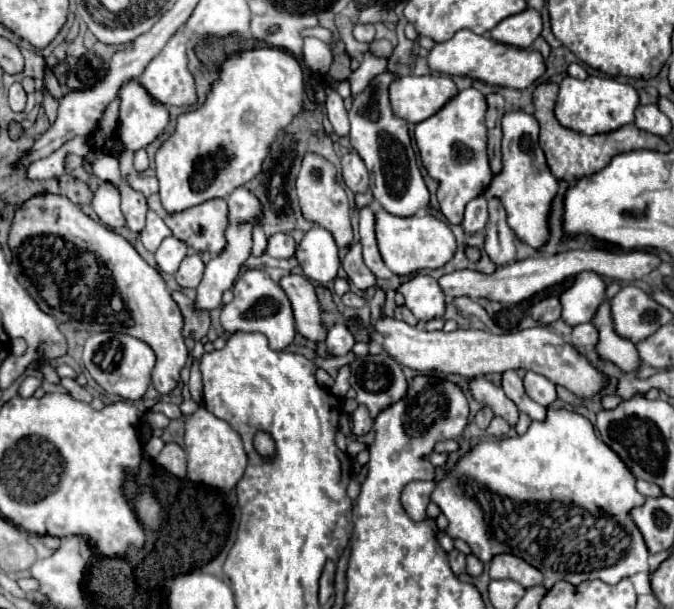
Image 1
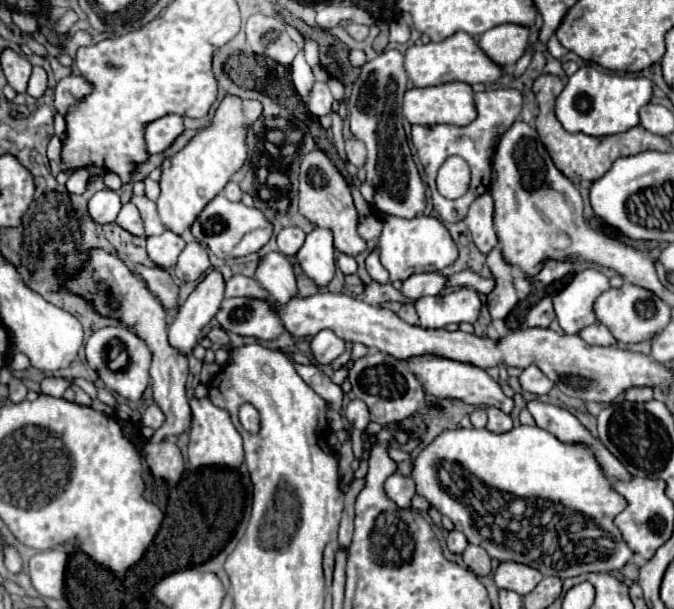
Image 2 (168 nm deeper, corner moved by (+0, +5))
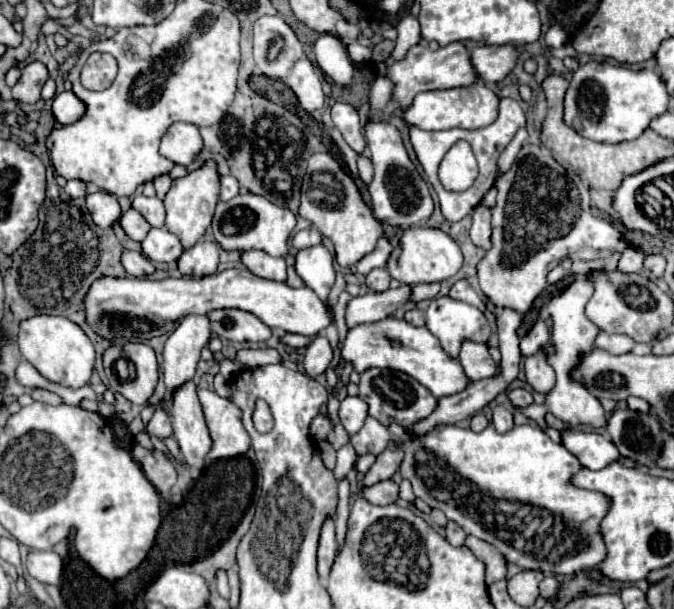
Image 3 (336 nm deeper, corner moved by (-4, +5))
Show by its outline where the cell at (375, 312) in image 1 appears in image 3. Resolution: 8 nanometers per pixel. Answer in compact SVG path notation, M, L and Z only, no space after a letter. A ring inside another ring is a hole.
M411 226L403 232L399 240L401 252L399 256L391 256L387 262L387 270L391 278L399 280L401 284L421 284L421 282L441 282L449 276L455 276L463 266L463 254L457 242L437 228L427 226Z

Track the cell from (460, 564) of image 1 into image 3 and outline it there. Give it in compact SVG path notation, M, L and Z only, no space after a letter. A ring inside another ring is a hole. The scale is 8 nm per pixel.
M447 522L447 540L449 540L449 544L453 544L453 546L463 546L465 544L465 538L467 538L467 534L463 532L463 528L461 526L455 526L455 522Z

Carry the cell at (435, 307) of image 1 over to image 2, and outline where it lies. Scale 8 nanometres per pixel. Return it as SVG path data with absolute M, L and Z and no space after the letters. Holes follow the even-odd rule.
M459 288L445 296L423 296L415 302L421 328L439 330L447 324L469 322L475 324L481 312L481 300L477 290Z

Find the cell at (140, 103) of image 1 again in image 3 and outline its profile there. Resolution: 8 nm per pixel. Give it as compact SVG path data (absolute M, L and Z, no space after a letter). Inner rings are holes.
M175 122L169 126L161 140L161 156L169 158L175 164L189 164L195 154L201 150L203 140L199 136L199 128L189 122Z

